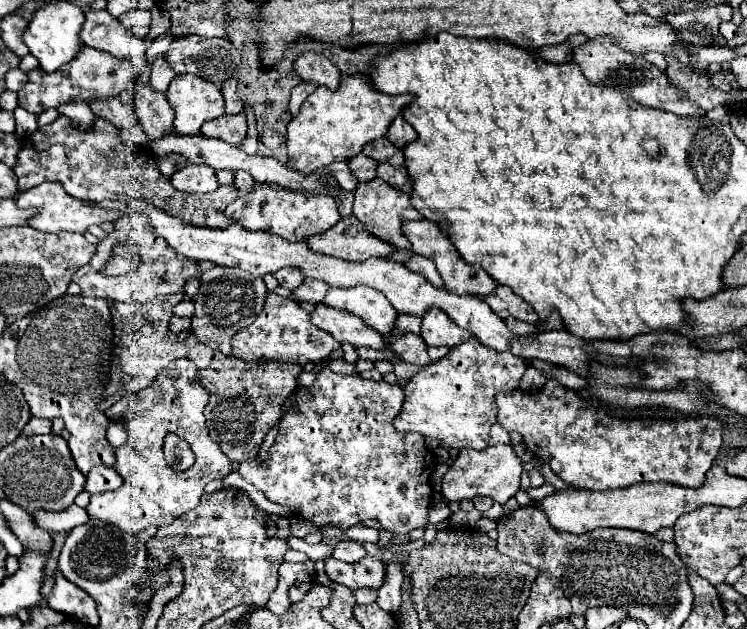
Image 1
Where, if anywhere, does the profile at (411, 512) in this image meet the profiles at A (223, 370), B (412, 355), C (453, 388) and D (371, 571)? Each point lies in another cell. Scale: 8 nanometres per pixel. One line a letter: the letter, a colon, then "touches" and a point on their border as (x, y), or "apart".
A: touches (280, 413)
B: apart
C: touches (399, 413)
D: apart

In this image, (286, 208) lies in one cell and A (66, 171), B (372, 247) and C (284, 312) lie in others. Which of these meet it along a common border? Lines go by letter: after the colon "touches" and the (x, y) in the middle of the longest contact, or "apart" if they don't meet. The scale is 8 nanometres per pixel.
A: touches (226, 207)
B: touches (325, 230)
C: apart

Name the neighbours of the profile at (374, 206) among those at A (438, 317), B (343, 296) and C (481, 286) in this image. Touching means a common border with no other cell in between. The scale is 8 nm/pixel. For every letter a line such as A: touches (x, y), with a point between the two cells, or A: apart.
A: apart
B: apart
C: touches (403, 232)

